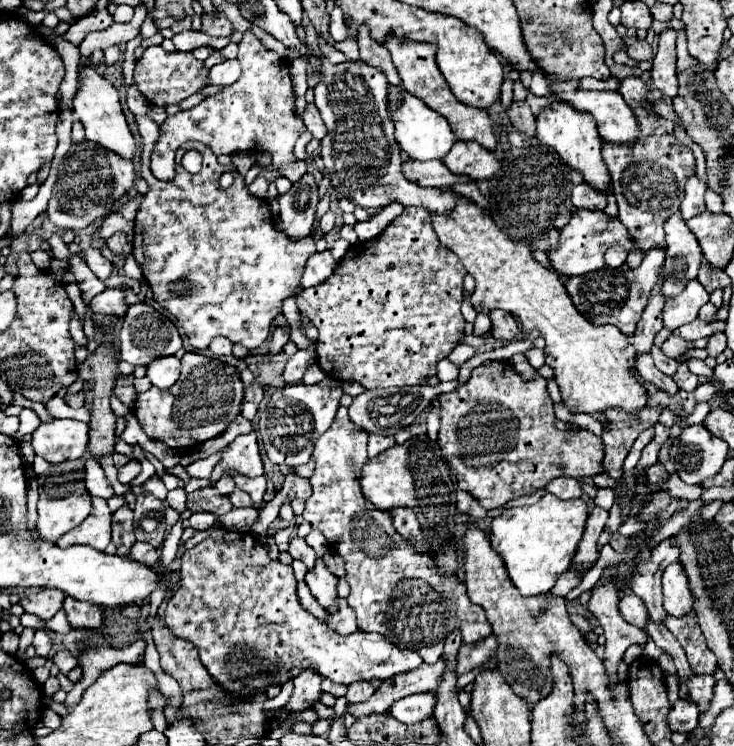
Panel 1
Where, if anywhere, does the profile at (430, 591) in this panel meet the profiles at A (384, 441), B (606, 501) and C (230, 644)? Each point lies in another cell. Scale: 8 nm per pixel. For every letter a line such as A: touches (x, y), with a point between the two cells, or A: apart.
A: touches (367, 446)
B: apart
C: touches (394, 644)

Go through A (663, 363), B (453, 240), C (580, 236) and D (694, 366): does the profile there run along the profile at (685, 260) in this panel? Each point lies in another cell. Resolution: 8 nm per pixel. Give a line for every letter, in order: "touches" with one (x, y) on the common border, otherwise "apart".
A: apart
B: touches (663, 284)
C: apart
D: apart

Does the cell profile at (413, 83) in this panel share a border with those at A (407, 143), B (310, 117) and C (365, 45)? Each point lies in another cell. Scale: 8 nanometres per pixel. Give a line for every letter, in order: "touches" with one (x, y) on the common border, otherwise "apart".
A: touches (432, 109)
B: apart
C: touches (394, 64)

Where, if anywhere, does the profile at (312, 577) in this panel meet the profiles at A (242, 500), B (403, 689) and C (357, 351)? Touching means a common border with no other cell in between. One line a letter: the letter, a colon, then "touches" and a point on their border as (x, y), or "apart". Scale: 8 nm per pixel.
A: apart
B: apart
C: apart

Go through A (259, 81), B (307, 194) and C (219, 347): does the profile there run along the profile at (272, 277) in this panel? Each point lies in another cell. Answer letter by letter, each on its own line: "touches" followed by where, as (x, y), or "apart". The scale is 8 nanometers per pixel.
A: touches (175, 156)
B: touches (292, 239)
C: touches (217, 336)

